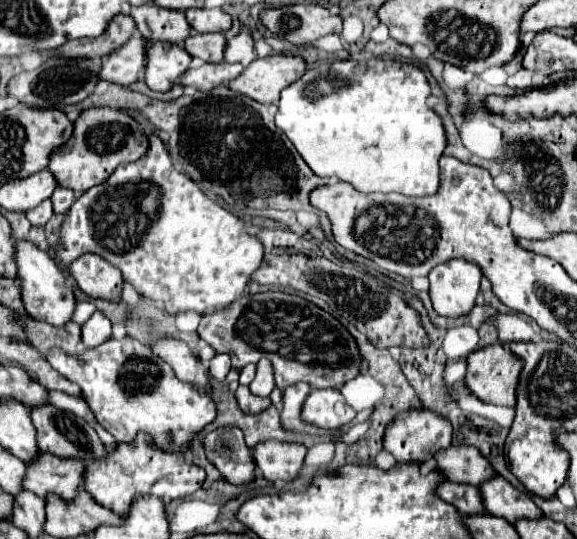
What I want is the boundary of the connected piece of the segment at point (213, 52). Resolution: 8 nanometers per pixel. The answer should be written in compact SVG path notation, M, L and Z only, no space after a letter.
M192 33L182 47L196 59L202 59L206 63L220 63L224 57L224 45L224 33Z

